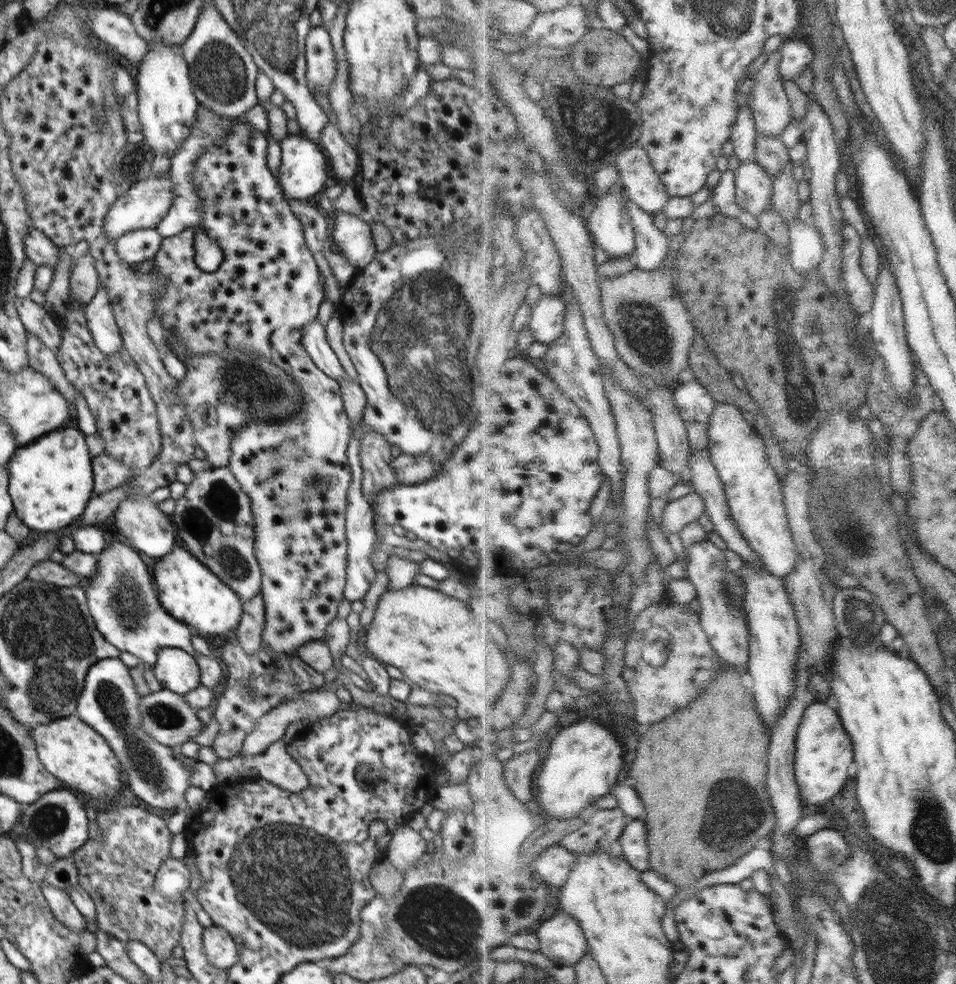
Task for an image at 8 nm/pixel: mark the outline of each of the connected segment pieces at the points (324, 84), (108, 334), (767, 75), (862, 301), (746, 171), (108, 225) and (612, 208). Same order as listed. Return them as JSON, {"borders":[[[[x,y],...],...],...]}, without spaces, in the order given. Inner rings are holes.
{"borders":[[[[322,26],[314,27],[305,40],[305,62],[306,62],[306,82],[308,82],[308,90],[310,92],[330,92],[330,86],[336,78],[337,66],[335,62],[335,52],[330,41],[328,31]]],[[[100,284],[96,295],[85,306],[84,316],[86,317],[87,327],[93,336],[96,347],[104,354],[114,355],[118,351],[124,349],[124,342],[120,334],[118,325],[115,321],[114,311],[112,310],[112,303],[108,301],[108,287]]],[[[781,50],[770,55],[756,75],[757,83],[752,89],[752,110],[760,133],[783,137],[794,121],[793,106],[781,74]]],[[[848,223],[845,230],[844,276],[854,306],[870,315],[875,305],[875,288],[863,268],[863,236],[856,226]]],[[[758,160],[742,162],[737,174],[737,199],[744,210],[761,218],[773,206],[775,180]]],[[[170,170],[160,177],[150,174],[144,180],[137,180],[130,184],[126,193],[120,194],[116,203],[110,207],[104,218],[104,233],[110,241],[117,242],[122,234],[136,229],[156,229],[158,222],[164,218],[173,199],[177,196],[172,189],[172,175]]],[[[621,185],[612,187],[589,212],[590,232],[610,259],[635,257],[637,249],[635,221],[626,194]]]]}

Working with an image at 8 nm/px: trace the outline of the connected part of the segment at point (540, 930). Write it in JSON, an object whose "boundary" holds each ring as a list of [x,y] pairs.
{"boundary":[[[560,912],[536,928],[541,951],[557,964],[578,965],[590,952],[589,938],[583,925],[568,912]]]}

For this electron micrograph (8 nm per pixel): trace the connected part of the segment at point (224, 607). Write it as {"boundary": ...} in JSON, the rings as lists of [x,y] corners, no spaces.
{"boundary":[[[175,545],[168,555],[158,558],[151,574],[158,590],[160,604],[176,620],[189,624],[195,633],[205,637],[235,636],[234,632],[242,617],[243,603],[236,592],[224,584],[216,573],[196,559],[196,555]]]}

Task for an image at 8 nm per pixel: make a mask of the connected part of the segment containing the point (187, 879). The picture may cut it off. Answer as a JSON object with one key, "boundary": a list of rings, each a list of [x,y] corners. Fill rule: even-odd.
{"boundary":[[[168,857],[160,863],[153,882],[154,889],[173,902],[182,900],[182,893],[191,884],[191,874],[183,859]]]}

